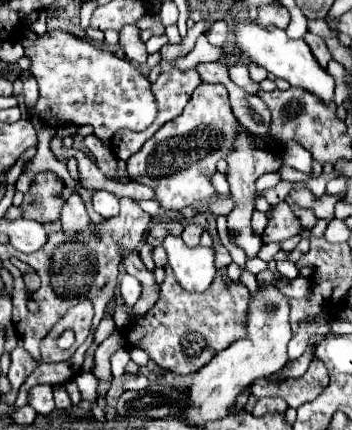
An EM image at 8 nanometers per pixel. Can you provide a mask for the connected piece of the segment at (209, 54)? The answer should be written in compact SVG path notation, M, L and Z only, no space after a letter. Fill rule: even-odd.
M200 35L200 39L196 41L196 47L192 49L192 53L188 57L182 57L178 59L174 65L162 61L162 71L168 71L170 67L178 67L178 69L190 69L190 67L196 67L200 63L210 63L210 61L218 61L222 57L222 49L220 47L214 47L208 43L206 35Z

